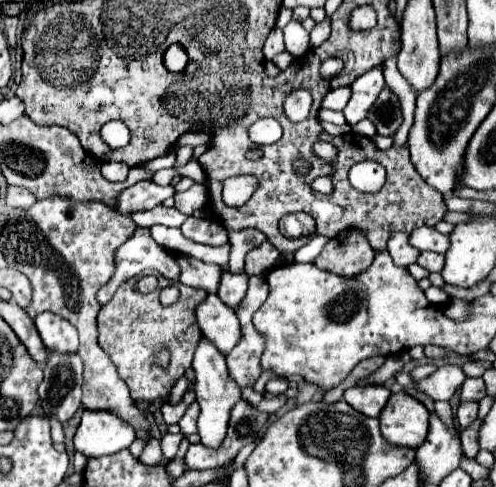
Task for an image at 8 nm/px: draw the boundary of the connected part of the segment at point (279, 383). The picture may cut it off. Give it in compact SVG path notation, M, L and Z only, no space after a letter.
M276 378L267 382L265 389L269 393L281 394L289 388L289 381L286 378Z

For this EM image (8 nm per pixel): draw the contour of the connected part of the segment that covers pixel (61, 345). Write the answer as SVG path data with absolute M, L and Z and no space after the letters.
M39 313L39 317L35 317L35 325L47 349L78 351L77 329L67 319L61 319L55 313Z

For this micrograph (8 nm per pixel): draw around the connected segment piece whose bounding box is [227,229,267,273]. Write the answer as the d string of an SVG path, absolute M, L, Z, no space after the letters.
M243 229L243 231L231 231L229 243L231 243L231 257L229 257L229 271L231 273L245 273L245 257L251 249L259 247L267 237L263 233L257 233L257 229Z

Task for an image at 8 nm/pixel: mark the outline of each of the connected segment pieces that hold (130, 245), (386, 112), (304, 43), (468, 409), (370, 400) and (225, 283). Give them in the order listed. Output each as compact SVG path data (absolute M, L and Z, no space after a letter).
M139 227L135 235L117 249L115 261L117 261L115 275L97 293L97 299L101 305L107 305L115 295L115 291L125 281L129 281L131 277L139 275L145 269L155 269L171 281L177 281L177 275L179 275L179 265L175 263L175 257L171 255L171 251L167 251L165 247L153 241L147 227Z
M385 87L381 91L381 97L377 99L375 107L371 109L369 119L377 125L377 133L379 135L393 137L395 131L401 127L401 123L403 123L401 103L399 103L397 95L389 87Z
M289 21L283 33L285 33L285 48L295 57L303 55L309 49L309 31L305 31L299 21Z
M461 403L457 411L457 423L459 423L459 433L463 433L475 419L477 419L477 403Z
M365 385L365 387L349 387L343 393L343 399L359 413L367 417L379 417L381 409L385 407L391 391L383 385Z
M225 271L223 279L221 279L221 287L217 291L219 299L227 307L235 309L241 305L245 293L247 293L247 275L231 275L229 271Z

